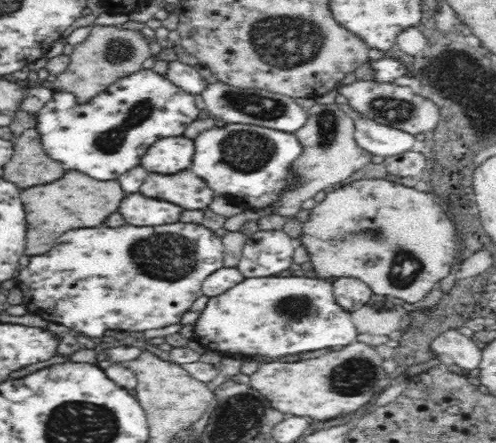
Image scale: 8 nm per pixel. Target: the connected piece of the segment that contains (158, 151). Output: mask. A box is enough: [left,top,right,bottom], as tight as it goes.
[142,136,194,174]

